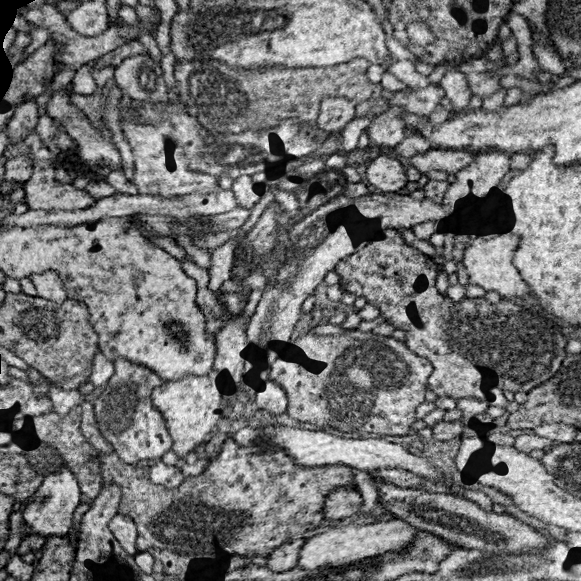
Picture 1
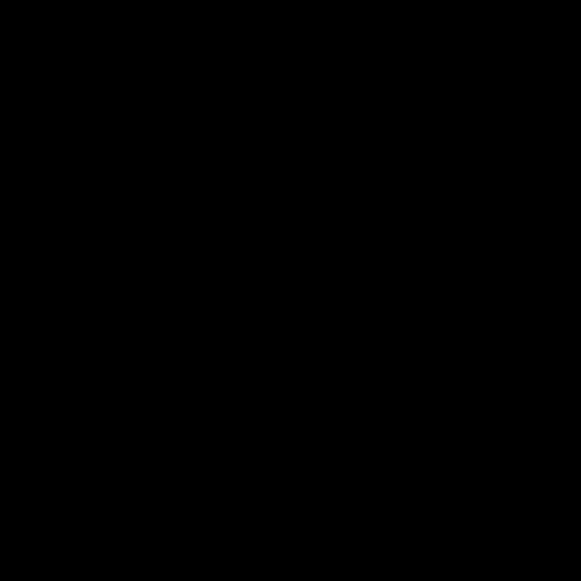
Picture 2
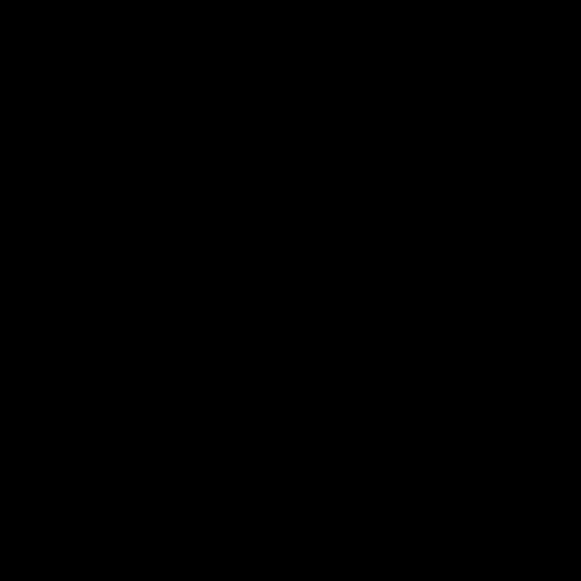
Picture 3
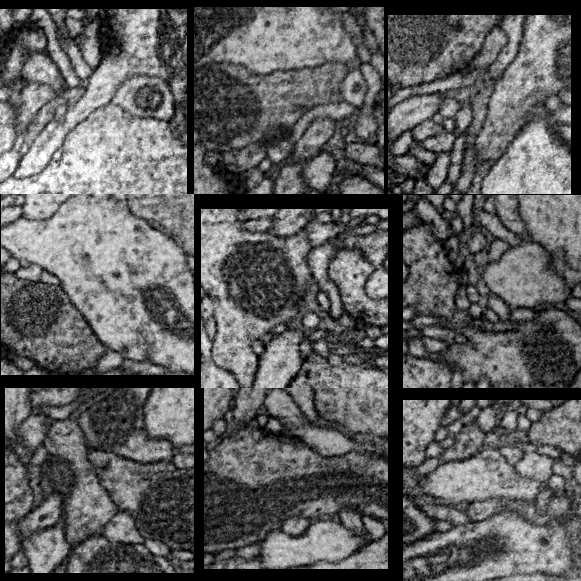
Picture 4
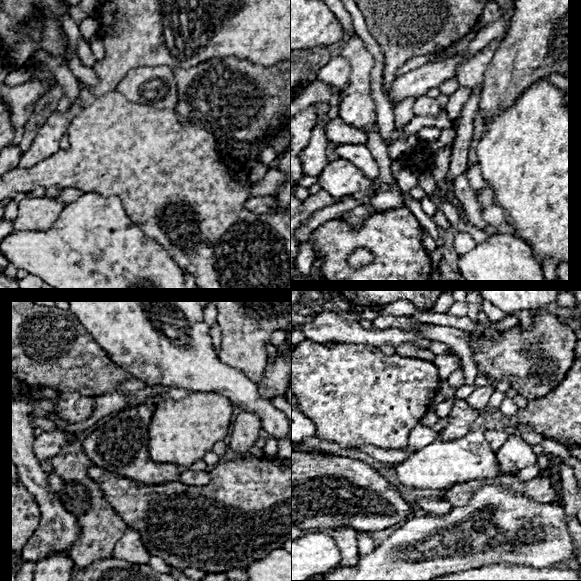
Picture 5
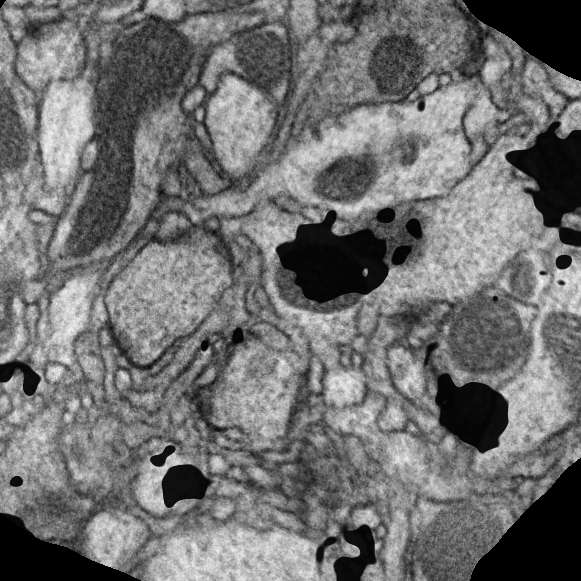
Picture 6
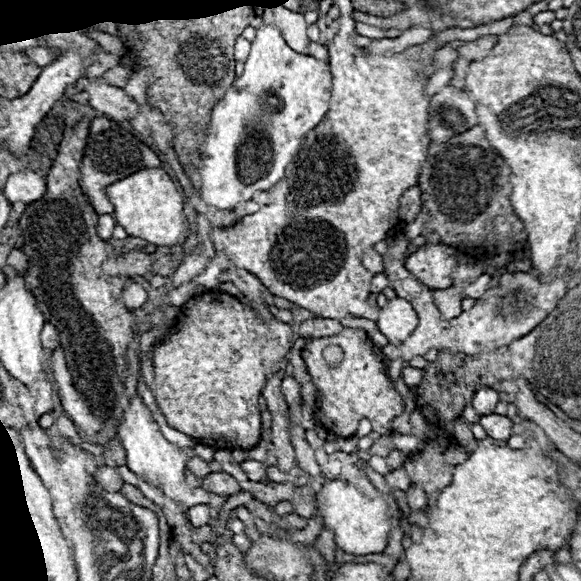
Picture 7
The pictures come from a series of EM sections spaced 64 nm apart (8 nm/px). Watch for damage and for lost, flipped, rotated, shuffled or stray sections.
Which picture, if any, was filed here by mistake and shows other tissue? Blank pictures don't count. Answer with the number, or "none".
none

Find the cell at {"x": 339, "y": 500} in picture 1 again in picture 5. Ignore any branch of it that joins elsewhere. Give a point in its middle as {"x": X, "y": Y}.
{"x": 346, "y": 538}

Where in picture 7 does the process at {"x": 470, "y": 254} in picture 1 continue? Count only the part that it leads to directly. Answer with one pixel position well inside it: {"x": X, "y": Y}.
{"x": 361, "y": 526}

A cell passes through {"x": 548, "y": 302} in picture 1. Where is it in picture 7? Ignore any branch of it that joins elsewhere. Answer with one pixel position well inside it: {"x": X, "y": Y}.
{"x": 507, "y": 504}

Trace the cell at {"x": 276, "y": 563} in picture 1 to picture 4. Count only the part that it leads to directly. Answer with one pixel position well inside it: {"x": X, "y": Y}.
{"x": 297, "y": 527}

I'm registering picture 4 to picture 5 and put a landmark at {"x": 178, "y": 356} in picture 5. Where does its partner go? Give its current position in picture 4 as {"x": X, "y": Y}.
{"x": 167, "y": 332}

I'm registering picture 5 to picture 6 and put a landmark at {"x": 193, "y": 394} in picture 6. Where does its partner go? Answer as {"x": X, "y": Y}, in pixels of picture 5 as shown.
{"x": 428, "y": 309}

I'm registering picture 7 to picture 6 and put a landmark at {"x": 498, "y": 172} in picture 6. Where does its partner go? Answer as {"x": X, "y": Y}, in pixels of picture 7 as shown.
{"x": 351, "y": 58}

